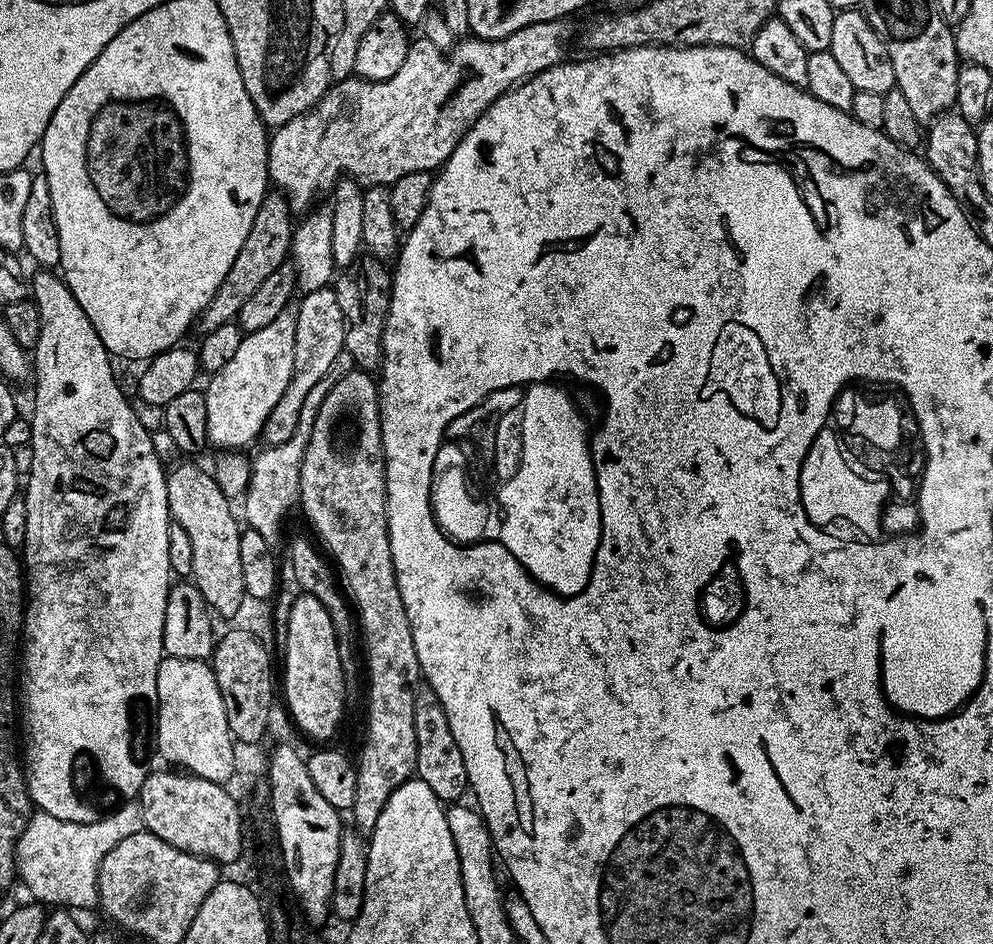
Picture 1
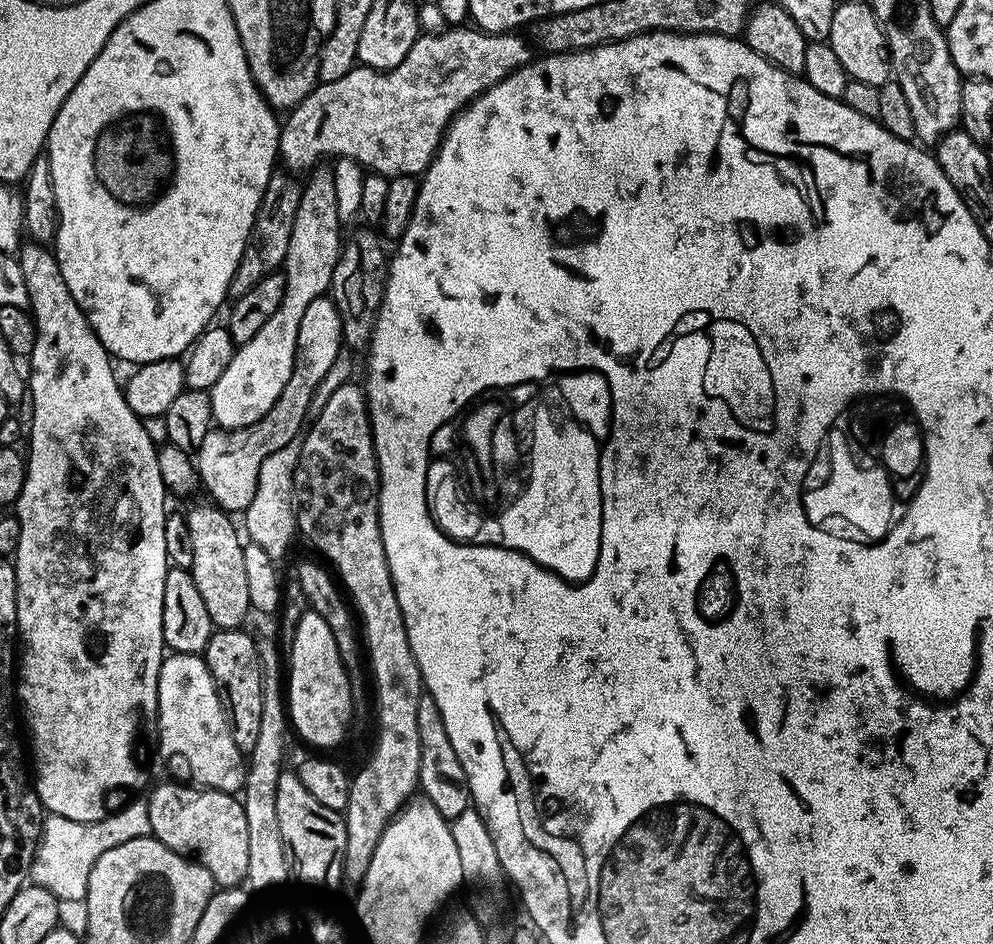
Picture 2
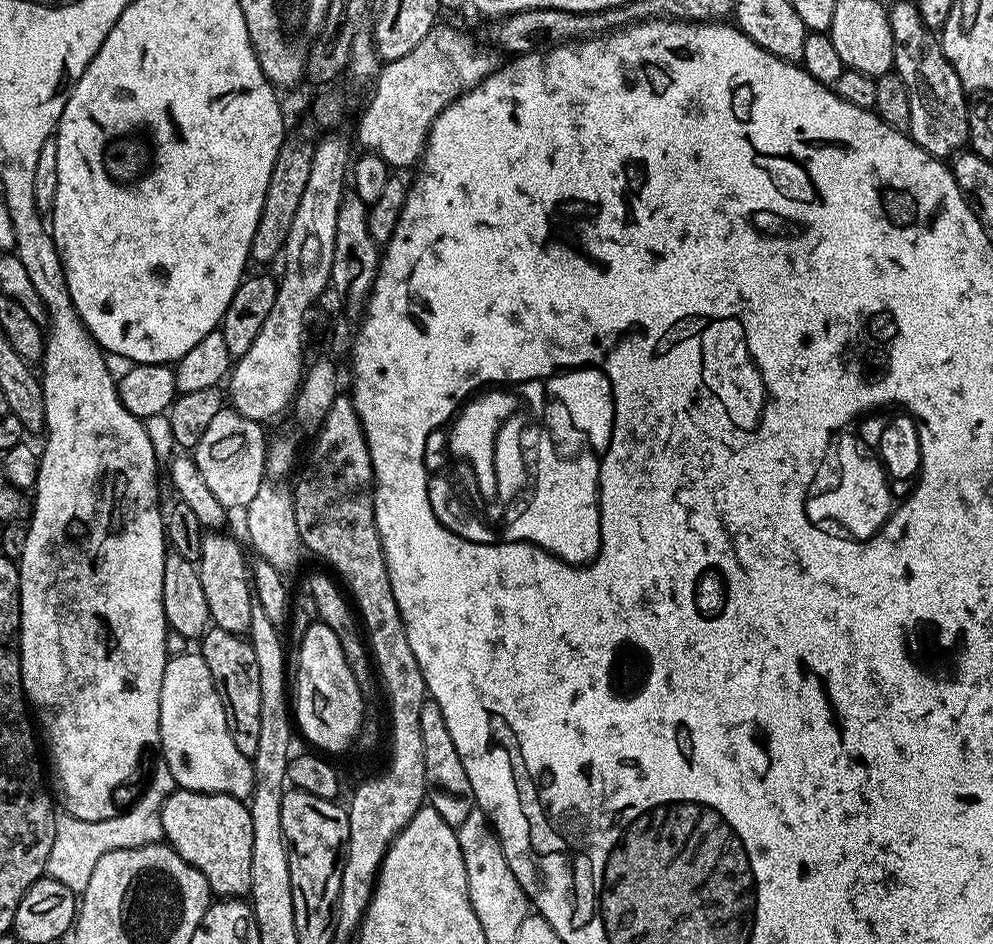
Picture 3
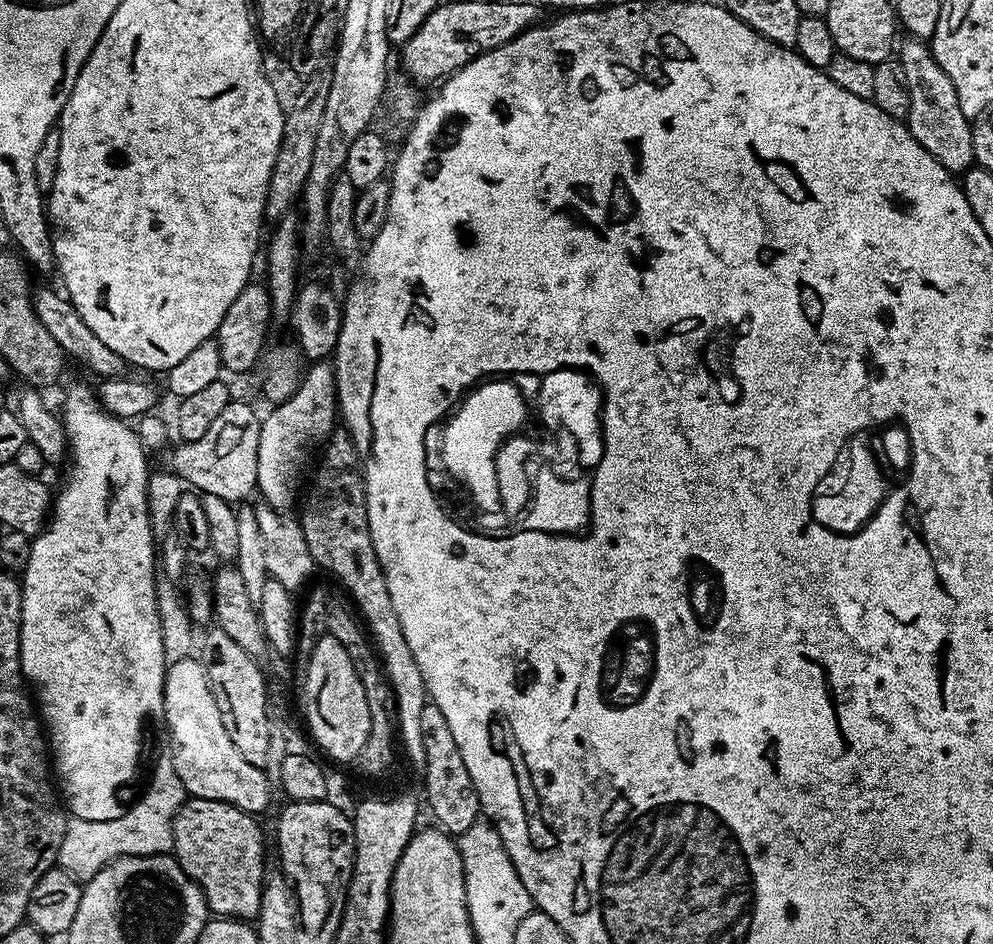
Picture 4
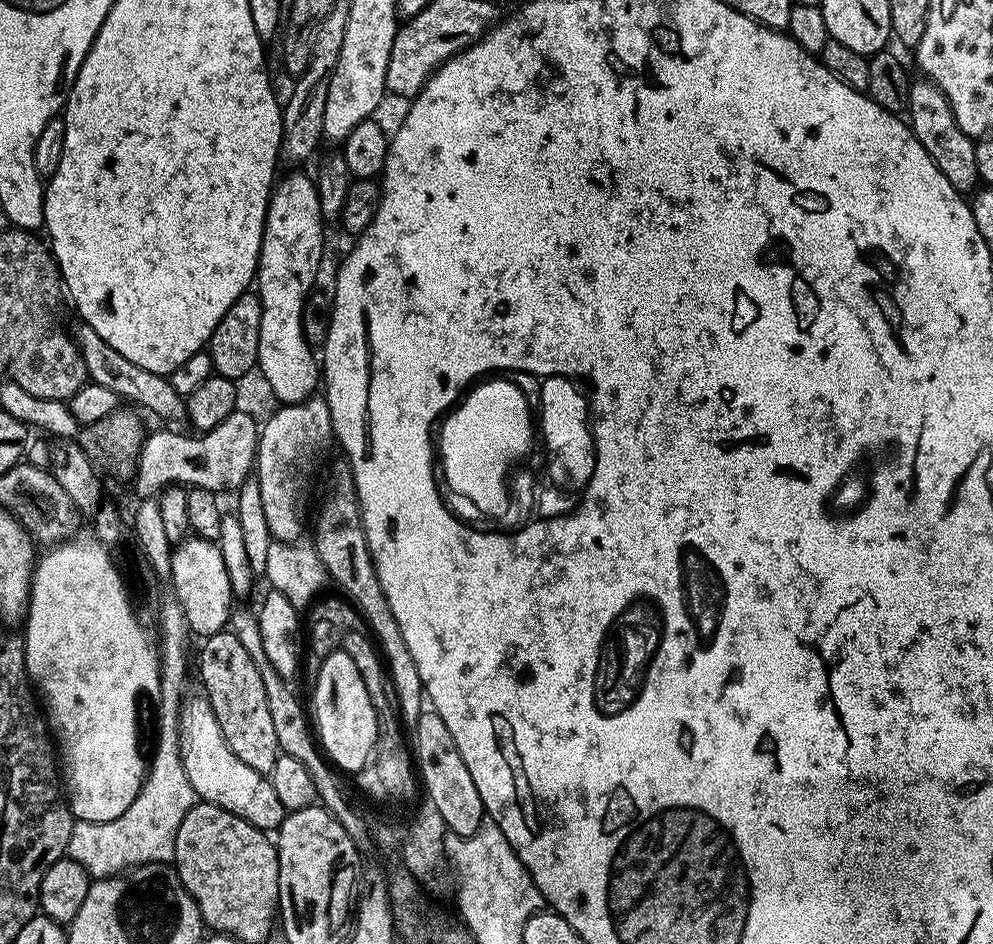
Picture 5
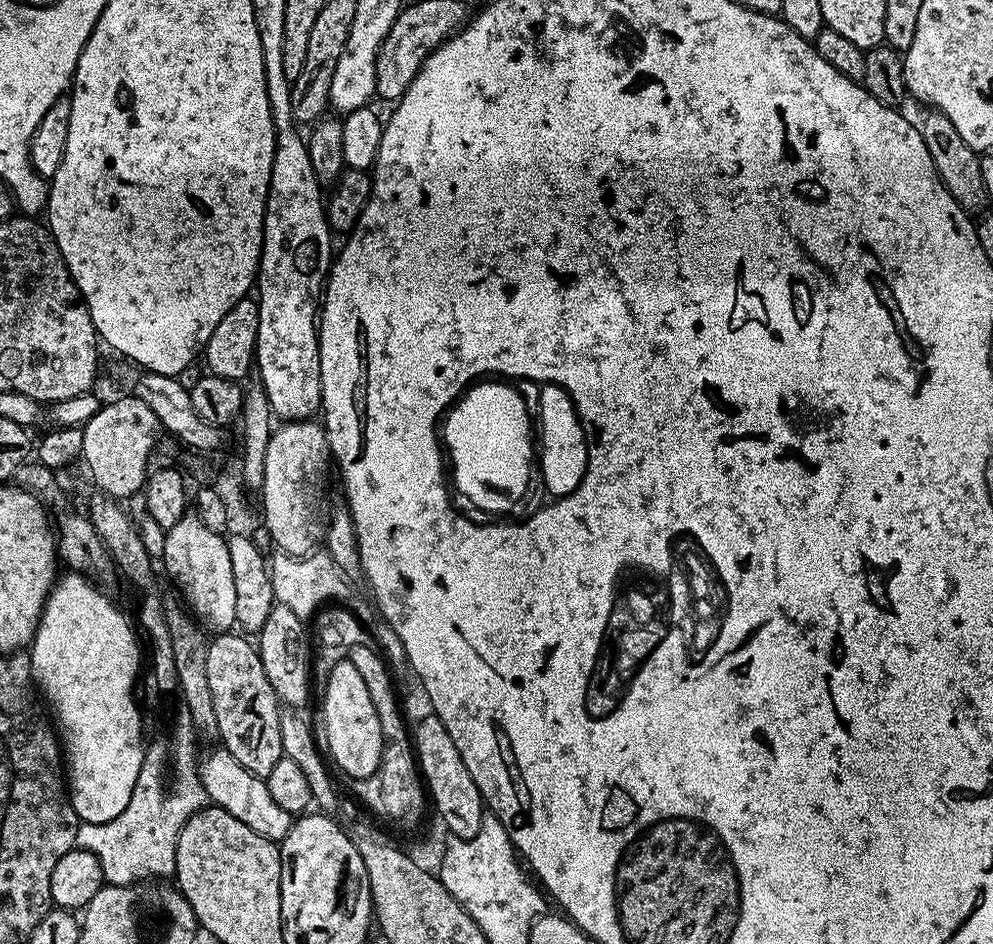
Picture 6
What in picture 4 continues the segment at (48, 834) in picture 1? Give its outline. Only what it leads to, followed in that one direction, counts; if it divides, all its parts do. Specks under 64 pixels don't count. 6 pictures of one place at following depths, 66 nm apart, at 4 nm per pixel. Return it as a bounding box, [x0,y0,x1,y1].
[59,759,185,882]

